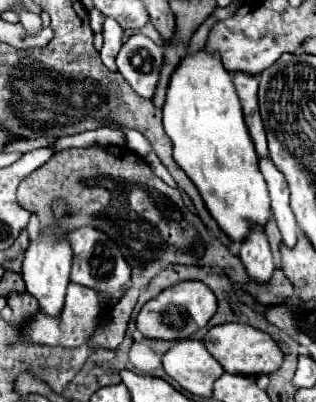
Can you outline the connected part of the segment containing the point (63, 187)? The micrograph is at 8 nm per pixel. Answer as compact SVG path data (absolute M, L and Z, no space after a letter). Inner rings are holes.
M125 147L63 149L45 165L35 169L35 173L31 173L27 181L19 185L17 193L21 205L39 215L41 225L51 225L53 199L65 199L71 213L71 219L65 221L67 229L73 231L83 225L95 225L123 249L123 255L133 269L131 285L123 295L123 301L119 301L119 305L111 309L109 319L95 329L95 335L87 343L89 347L115 349L123 341L131 311L139 297L139 289L169 263L221 269L233 281L237 293L241 293L241 285L249 281L239 257L231 255L231 251L217 237L209 237L203 221L185 209L179 189L169 187L151 171L143 157L133 151L125 151Z

